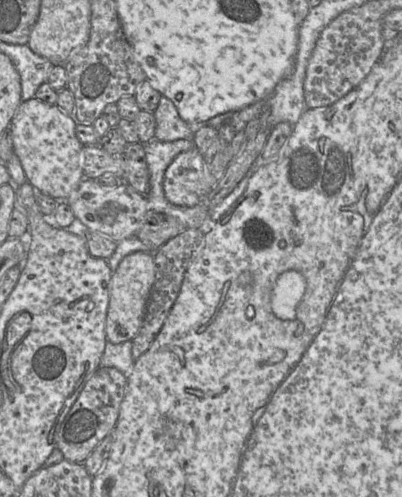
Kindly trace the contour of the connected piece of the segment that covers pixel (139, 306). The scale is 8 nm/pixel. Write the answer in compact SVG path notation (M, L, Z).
M147 251L126 255L112 274L105 333L107 341L118 344L132 339L139 332L144 320L149 296L155 282L154 256Z

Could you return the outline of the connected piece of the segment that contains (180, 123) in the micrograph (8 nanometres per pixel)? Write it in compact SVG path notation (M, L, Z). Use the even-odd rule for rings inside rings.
M161 96L154 116L156 120L155 140L162 142L179 139L192 140L195 128L179 116L174 103L167 97Z

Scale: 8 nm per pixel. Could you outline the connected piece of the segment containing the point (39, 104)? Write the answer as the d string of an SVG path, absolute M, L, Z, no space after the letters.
M33 97L20 103L8 127L13 152L20 159L27 181L39 192L58 201L66 201L84 178L81 166L83 145L75 133L76 123L56 104Z

